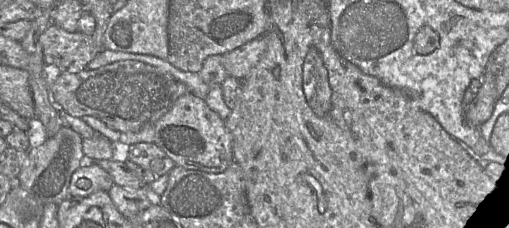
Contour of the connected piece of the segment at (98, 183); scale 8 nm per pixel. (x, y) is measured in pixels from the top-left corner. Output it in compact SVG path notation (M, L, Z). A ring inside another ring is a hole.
M94 160L85 161L71 176L70 197L86 197L96 191L108 192L114 185L111 176Z

